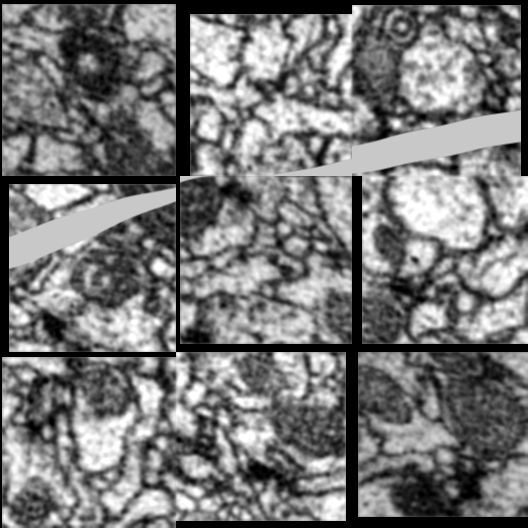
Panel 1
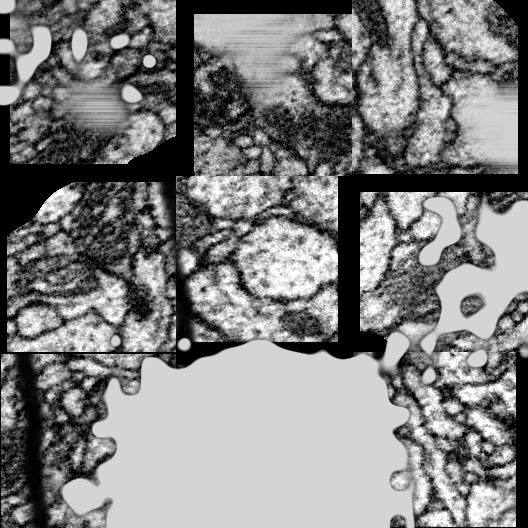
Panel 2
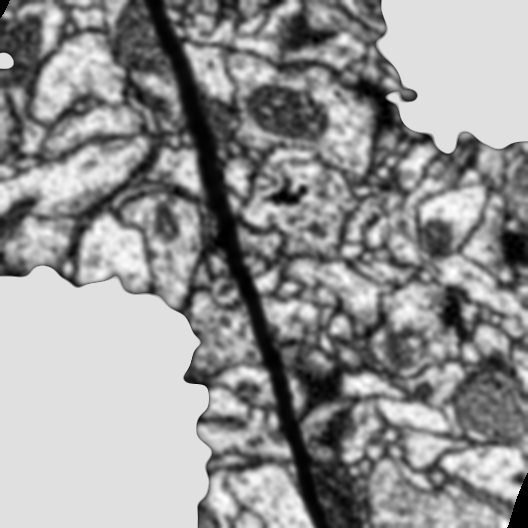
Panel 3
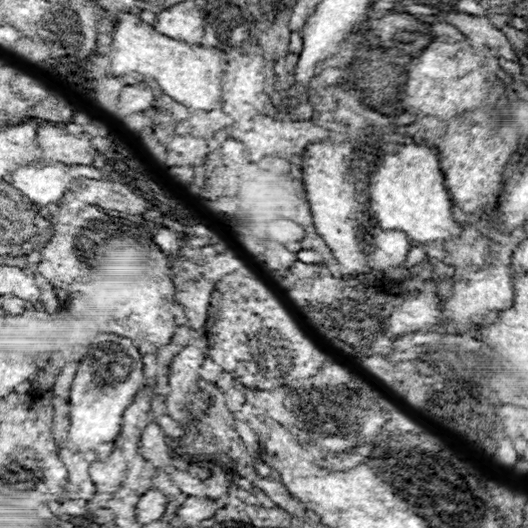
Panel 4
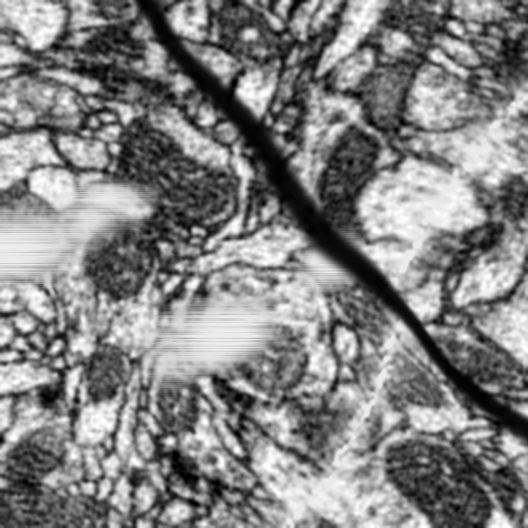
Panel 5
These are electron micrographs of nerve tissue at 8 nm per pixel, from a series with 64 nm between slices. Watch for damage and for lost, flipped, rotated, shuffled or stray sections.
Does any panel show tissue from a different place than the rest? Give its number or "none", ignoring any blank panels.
none

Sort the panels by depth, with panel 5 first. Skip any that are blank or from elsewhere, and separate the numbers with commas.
5, 4, 1, 2, 3

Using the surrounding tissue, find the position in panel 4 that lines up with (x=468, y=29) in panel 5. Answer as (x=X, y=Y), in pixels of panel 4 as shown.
(x=486, y=6)

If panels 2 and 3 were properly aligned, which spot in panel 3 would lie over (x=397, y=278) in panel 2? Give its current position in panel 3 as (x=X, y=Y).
(x=499, y=433)

